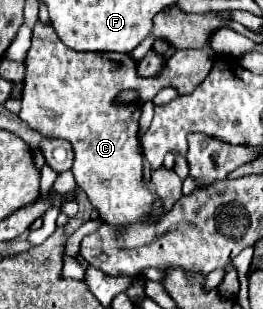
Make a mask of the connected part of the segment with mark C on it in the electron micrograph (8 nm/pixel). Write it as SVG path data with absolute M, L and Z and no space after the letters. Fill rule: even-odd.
M37 23L33 29L33 45L25 59L25 89L23 89L23 107L19 111L19 117L31 125L33 129L41 131L47 137L59 137L67 139L73 145L75 151L75 163L73 163L73 175L77 185L87 193L93 207L97 207L101 219L105 223L111 223L113 229L123 231L133 223L145 223L153 217L153 201L155 195L143 181L143 157L141 157L141 145L139 145L139 115L141 115L141 103L151 101L163 87L173 87L179 91L179 95L189 95L195 91L195 87L209 75L215 61L215 53L211 47L205 47L201 51L175 51L173 57L167 61L167 67L163 73L153 79L141 79L137 75L137 63L131 59L129 53L77 53L69 51L61 39L57 39L57 33L51 25ZM135 89L141 95L141 103L131 105L117 105L115 97L125 91Z

